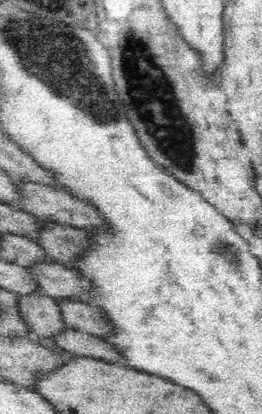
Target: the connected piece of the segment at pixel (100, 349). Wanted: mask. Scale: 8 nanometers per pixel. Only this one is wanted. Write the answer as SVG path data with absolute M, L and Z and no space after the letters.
M63 324L62 331L58 331L52 336L54 336L57 347L69 351L74 356L95 357L96 359L118 363L118 365L126 365L122 361L122 357L114 351L114 348L110 349L110 345L104 344L102 338L94 334L65 327L65 324Z

